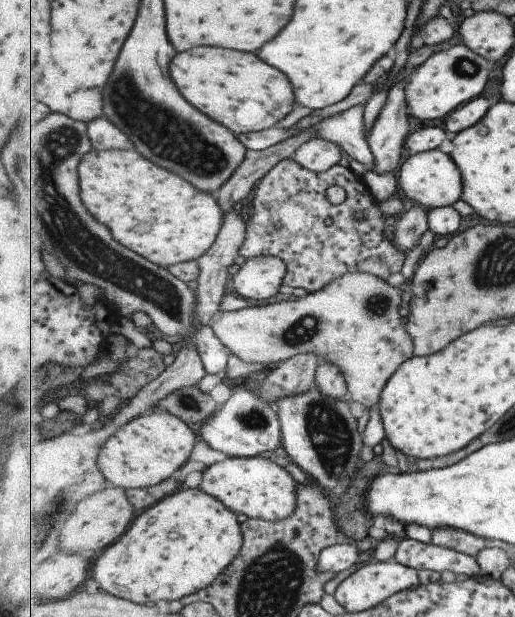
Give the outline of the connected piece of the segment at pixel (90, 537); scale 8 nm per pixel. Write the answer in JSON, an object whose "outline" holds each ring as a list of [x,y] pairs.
{"outline":[[[109,485],[106,489],[90,495],[80,502],[76,511],[70,515],[66,521],[60,536],[60,550],[70,553],[84,553],[84,551],[96,551],[96,549],[106,549],[117,539],[120,539],[131,526],[134,509],[131,500],[126,495],[126,490],[122,487]]]}

